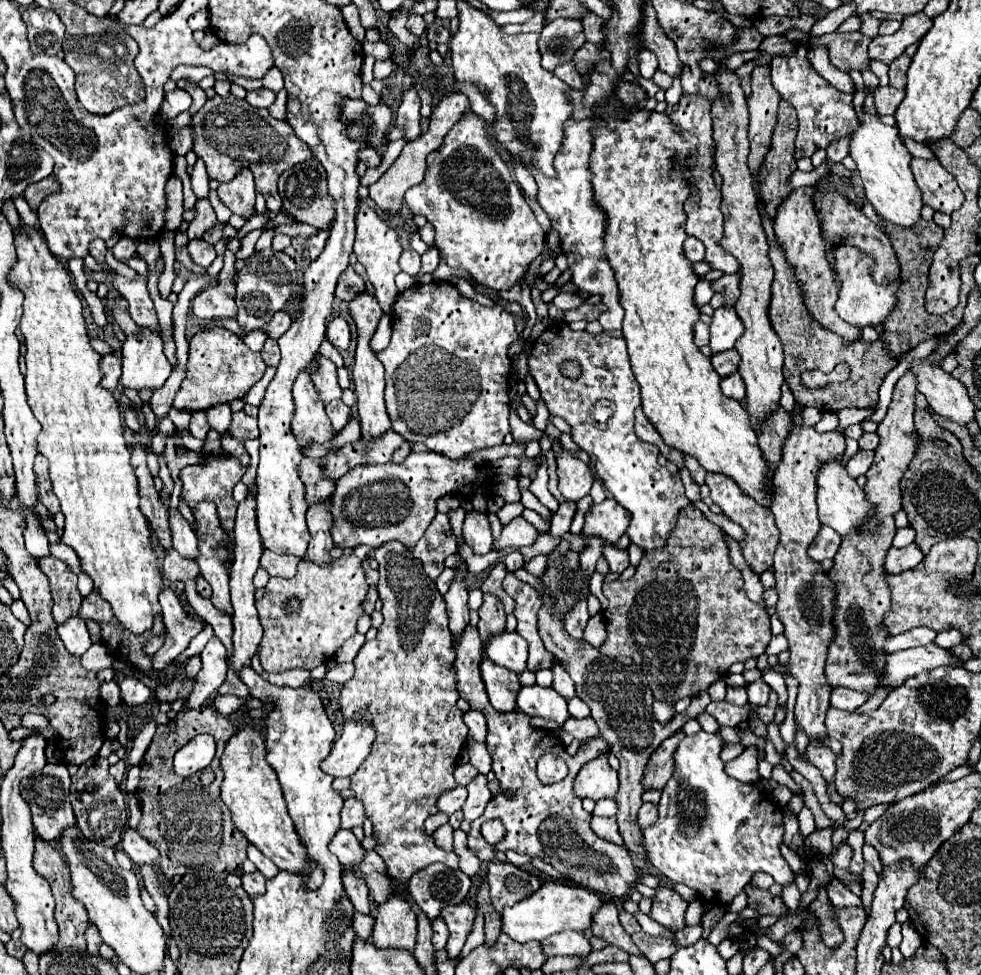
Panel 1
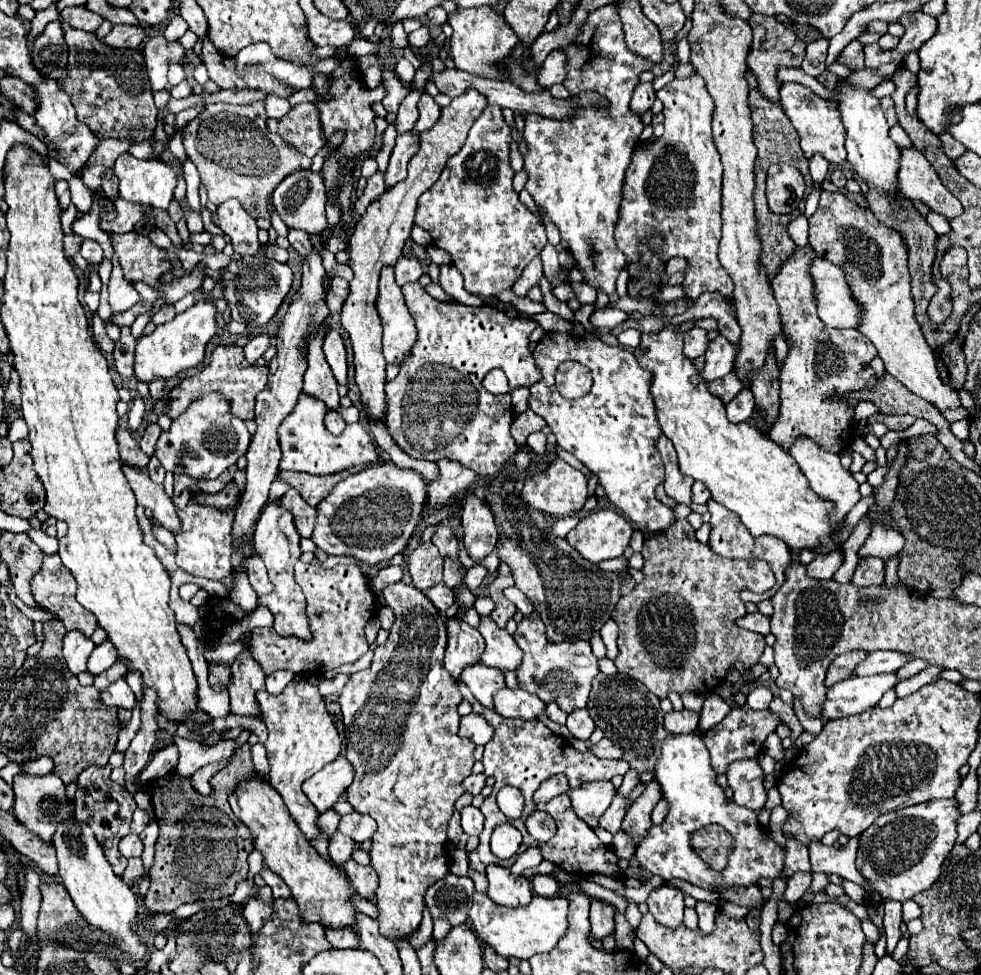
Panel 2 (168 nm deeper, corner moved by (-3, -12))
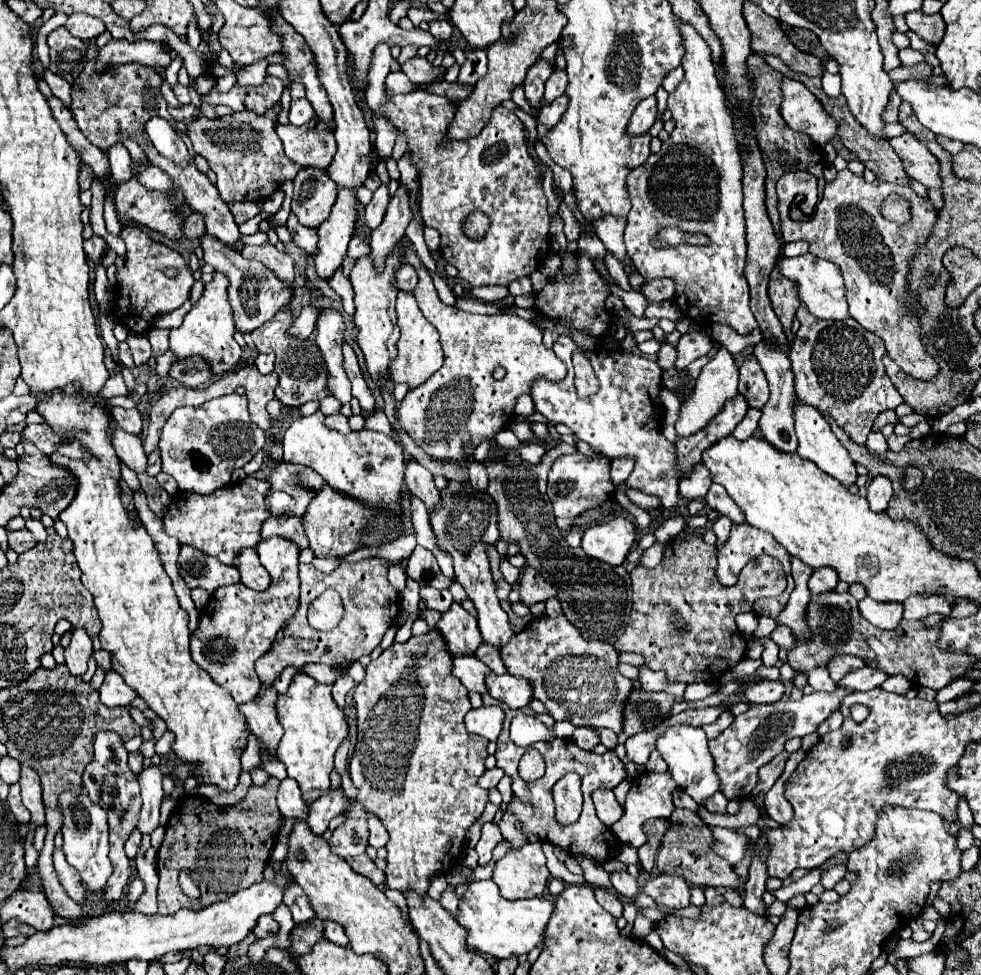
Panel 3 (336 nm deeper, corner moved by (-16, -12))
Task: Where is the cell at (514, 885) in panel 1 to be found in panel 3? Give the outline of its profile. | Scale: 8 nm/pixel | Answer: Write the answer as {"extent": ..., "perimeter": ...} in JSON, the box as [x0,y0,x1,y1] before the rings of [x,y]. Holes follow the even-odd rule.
{"extent":[492,841,550,901],"perimeter":[[[542,841],[528,843],[520,851],[508,851],[496,863],[492,881],[500,887],[500,895],[504,899],[510,899],[510,901],[530,899],[530,897],[542,895],[544,889],[546,889],[546,885],[548,885],[548,881],[550,881],[550,871],[546,867],[546,857],[544,857],[544,851],[542,851]]]}

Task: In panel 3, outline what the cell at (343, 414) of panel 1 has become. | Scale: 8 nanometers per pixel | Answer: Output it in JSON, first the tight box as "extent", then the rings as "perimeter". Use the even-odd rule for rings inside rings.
{"extent":[326,413,352,433],"perimeter":[[[340,413],[328,415],[328,417],[326,417],[326,425],[328,425],[330,429],[340,431],[340,433],[350,433],[350,431],[352,431],[350,425],[348,425],[348,417],[344,417],[344,415],[340,415]]]}

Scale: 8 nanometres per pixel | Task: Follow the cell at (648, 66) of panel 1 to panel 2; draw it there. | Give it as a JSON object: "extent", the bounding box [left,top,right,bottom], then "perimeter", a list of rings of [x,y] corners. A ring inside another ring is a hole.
{"extent":[631,83,655,115],"perimeter":[[[639,83],[633,91],[633,99],[631,99],[631,111],[637,115],[643,115],[655,101],[655,93],[653,93],[653,85],[651,83]]]}

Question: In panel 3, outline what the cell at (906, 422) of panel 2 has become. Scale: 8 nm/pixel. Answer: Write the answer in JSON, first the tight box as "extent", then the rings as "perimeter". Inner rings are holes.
{"extent":[872,411,898,431],"perimeter":[[[884,411],[884,413],[880,413],[880,415],[876,417],[872,429],[874,429],[874,431],[880,431],[886,423],[898,423],[898,417],[896,417],[894,411]]]}

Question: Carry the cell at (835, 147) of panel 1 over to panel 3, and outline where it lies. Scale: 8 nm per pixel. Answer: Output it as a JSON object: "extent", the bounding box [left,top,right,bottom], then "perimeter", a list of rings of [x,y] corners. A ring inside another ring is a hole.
{"extent":[780,168,938,381],"perimeter":[[[848,168],[838,172],[832,183],[826,183],[824,199],[808,223],[792,223],[792,219],[784,219],[784,215],[780,215],[782,239],[806,239],[814,255],[824,257],[840,267],[848,287],[850,315],[864,329],[878,335],[884,341],[890,359],[918,381],[932,381],[938,375],[938,363],[926,351],[922,341],[918,317],[920,303],[916,297],[912,297],[908,271],[916,249],[924,247],[936,217],[938,215],[930,199],[918,197],[910,187],[888,185],[882,181],[867,183],[863,175],[854,174]],[[888,195],[902,195],[908,199],[912,213],[908,223],[888,221],[880,213],[880,207]]]}

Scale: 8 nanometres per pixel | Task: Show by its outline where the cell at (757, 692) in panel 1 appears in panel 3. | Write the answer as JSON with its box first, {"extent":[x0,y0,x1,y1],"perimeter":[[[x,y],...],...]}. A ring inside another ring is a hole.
{"extent":[744,679,784,705],"perimeter":[[[760,679],[754,681],[744,689],[744,697],[750,703],[756,705],[768,705],[780,701],[784,695],[784,683],[782,681],[770,681],[770,679]]]}

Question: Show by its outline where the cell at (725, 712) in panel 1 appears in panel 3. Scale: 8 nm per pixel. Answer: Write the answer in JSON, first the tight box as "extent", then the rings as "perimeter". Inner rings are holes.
{"extent":[710,687,852,799],"perimeter":[[[838,687],[836,691],[832,693],[826,693],[826,691],[814,691],[812,695],[804,695],[800,701],[792,701],[792,699],[780,699],[772,705],[750,705],[750,709],[742,715],[738,715],[734,719],[734,723],[722,733],[718,735],[716,739],[710,741],[710,753],[714,755],[714,761],[716,761],[716,773],[720,777],[720,791],[728,797],[728,799],[746,799],[750,795],[750,791],[754,789],[756,781],[758,781],[758,769],[762,765],[766,765],[768,761],[772,761],[782,749],[784,749],[784,743],[790,739],[790,737],[804,737],[812,731],[816,731],[816,727],[826,721],[834,711],[840,711],[840,705],[844,701],[846,695],[850,695],[852,691],[850,689],[844,689],[844,687]]]}

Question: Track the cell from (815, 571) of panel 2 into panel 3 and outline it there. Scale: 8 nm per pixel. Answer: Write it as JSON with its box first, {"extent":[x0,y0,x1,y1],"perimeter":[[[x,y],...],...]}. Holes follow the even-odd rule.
{"extent":[808,567,838,593],"perimeter":[[[820,567],[812,573],[810,581],[808,581],[808,587],[812,593],[824,593],[824,591],[830,591],[834,589],[838,583],[838,573],[836,569],[832,567]]]}

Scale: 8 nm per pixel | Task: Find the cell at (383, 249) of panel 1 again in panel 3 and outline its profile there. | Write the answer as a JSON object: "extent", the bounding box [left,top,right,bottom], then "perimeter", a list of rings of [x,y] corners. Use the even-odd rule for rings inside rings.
{"extent":[392,291,444,389],"perimeter":[[[400,291],[396,301],[396,313],[398,313],[398,327],[400,327],[400,341],[398,341],[398,355],[392,363],[392,381],[394,383],[408,383],[410,389],[426,381],[436,369],[440,369],[444,355],[442,347],[438,343],[436,327],[426,321],[426,317],[420,313],[418,303],[410,291]]]}

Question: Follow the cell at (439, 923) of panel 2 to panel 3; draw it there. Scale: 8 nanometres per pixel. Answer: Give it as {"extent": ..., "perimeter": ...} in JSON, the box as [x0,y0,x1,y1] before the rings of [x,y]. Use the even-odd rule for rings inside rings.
{"extent":[440,887,458,917],"perimeter":[[[448,887],[448,889],[442,893],[440,903],[442,903],[442,907],[444,907],[448,913],[452,913],[454,917],[458,917],[458,899],[456,899],[456,895],[454,895],[454,887]]]}

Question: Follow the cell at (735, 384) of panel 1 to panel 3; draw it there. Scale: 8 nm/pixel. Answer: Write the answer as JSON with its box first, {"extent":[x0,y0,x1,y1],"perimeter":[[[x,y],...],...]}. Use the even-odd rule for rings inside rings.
{"extent":[732,409,760,439],"perimeter":[[[748,409],[746,417],[738,423],[738,427],[732,431],[732,435],[736,439],[748,439],[758,429],[758,419],[760,419],[760,409]]]}

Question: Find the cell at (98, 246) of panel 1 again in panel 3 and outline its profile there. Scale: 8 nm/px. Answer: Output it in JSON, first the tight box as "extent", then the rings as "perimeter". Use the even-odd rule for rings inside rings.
{"extent":[84,235,106,263],"perimeter":[[[94,235],[92,239],[84,241],[84,251],[86,251],[86,257],[88,257],[90,261],[100,263],[102,257],[104,257],[104,253],[106,253],[106,243],[104,243],[102,237]]]}

